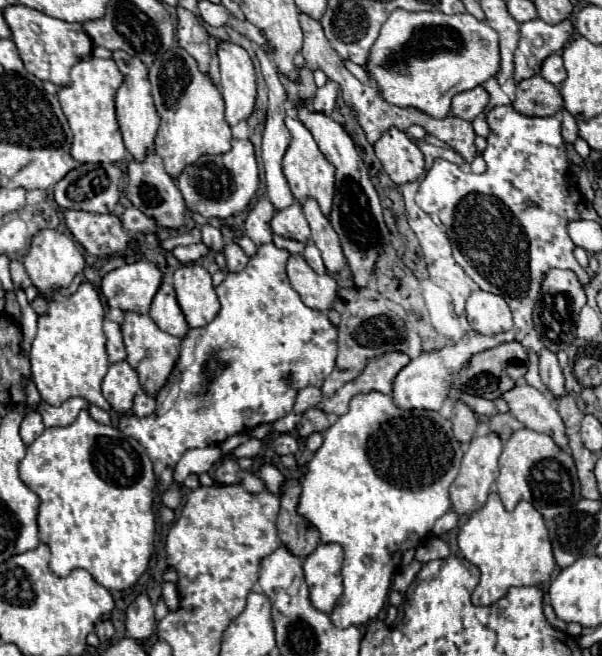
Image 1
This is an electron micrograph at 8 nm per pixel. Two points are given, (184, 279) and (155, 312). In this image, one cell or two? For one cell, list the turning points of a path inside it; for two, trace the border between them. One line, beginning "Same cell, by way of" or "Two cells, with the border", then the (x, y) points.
Two cells, with the border (172, 282), (177, 302), (190, 328)

